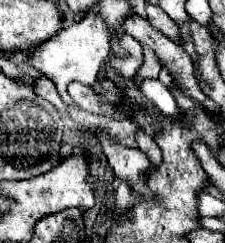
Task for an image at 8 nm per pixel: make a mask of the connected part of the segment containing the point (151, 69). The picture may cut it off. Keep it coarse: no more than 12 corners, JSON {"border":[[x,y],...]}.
{"border":[[145,46],[141,72],[133,80],[141,88],[145,80],[157,78],[161,70],[157,54]]}

